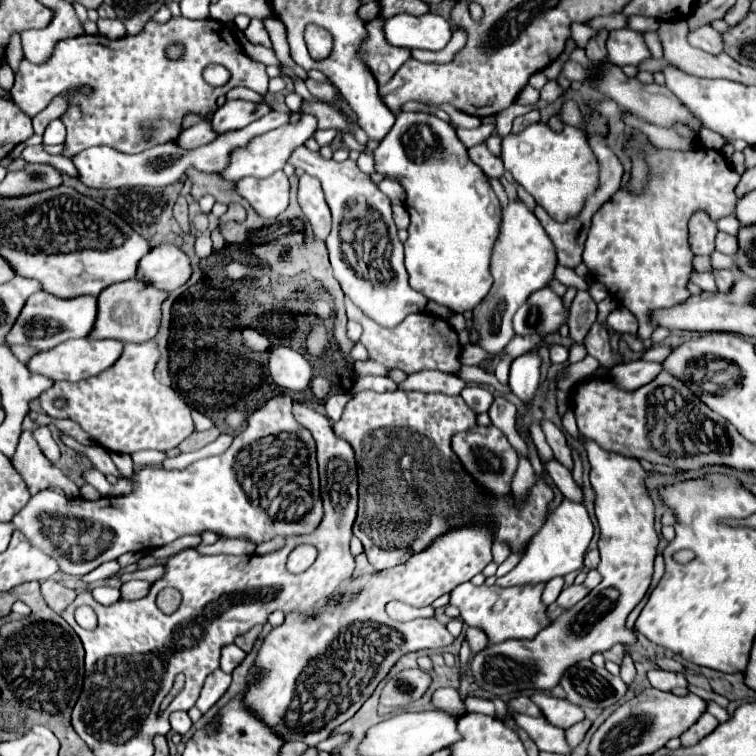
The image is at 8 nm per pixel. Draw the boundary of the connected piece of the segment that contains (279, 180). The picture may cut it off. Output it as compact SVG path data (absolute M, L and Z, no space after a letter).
M280 170L268 178L242 178L238 192L262 218L276 218L288 206L288 176Z

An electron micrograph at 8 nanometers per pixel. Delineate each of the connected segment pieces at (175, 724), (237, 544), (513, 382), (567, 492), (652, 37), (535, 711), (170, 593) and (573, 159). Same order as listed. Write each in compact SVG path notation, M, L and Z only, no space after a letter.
M172 712L172 714L170 714L170 724L172 724L172 730L174 730L174 732L178 732L178 734L184 736L184 734L190 730L192 720L188 718L186 712Z
M218 540L212 546L206 544L198 544L194 550L198 554L252 554L256 548L256 544L248 542L248 540Z
M530 352L518 356L510 368L510 388L526 408L532 404L538 384L540 384L540 356Z
M548 460L546 462L546 472L550 472L552 482L556 484L556 488L570 500L582 502L582 488L572 480L572 474L558 462L558 460Z
M646 32L644 38L648 40L648 48L652 52L652 58L662 58L664 50L662 50L662 44L660 44L660 36L656 32Z
M518 696L518 698L510 700L510 702L508 702L508 708L510 708L510 710L516 710L516 712L524 712L524 714L534 716L534 718L540 718L540 716L542 716L540 708L538 708L528 696Z
M163 589L157 596L157 606L163 613L170 615L174 613L182 601L182 595L177 590Z
M538 122L520 134L508 134L502 140L502 162L554 220L564 222L584 206L584 200L596 190L598 160L588 146L586 136L574 128L564 126L560 134L552 132L546 124Z

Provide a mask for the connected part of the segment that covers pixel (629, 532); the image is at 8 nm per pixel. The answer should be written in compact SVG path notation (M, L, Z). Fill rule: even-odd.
M580 436L584 442L584 450L590 462L590 484L594 488L596 500L594 500L594 514L600 528L600 564L596 566L598 574L602 576L602 582L584 596L584 600L576 602L574 606L566 608L558 618L554 618L544 630L540 630L532 640L506 640L500 644L490 644L482 652L478 652L472 660L472 674L476 684L484 688L486 692L492 692L496 696L510 696L514 692L524 690L544 690L550 692L560 684L562 674L578 664L580 660L590 660L596 652L606 652L614 644L631 645L636 643L637 636L634 631L626 628L626 618L632 612L632 608L642 600L644 592L648 590L652 582L654 572L654 558L658 554L658 534L654 530L654 502L646 490L644 478L646 470L640 466L636 458L622 456L618 452L608 452L600 448L594 440L588 440Z

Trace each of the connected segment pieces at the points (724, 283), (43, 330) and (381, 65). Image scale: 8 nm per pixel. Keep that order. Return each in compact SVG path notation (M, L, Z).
M714 270L714 276L716 276L716 284L720 292L730 292L730 288L736 282L736 276L730 270Z
M36 292L28 298L26 306L22 308L16 324L12 326L12 332L8 334L6 344L26 344L34 346L38 350L50 350L70 338L86 338L96 322L98 304L96 296L76 296L76 298L58 298L48 292Z
M374 18L370 22L366 22L368 28L368 40L362 46L360 56L364 58L366 64L370 64L370 70L374 72L378 84L386 84L396 72L398 68L410 58L410 50L404 48L392 48L386 40L384 40L384 32L382 32L382 18Z

